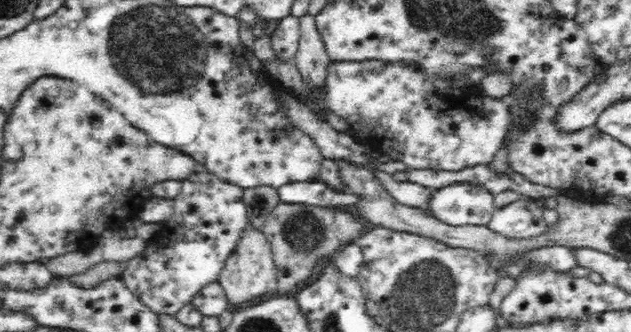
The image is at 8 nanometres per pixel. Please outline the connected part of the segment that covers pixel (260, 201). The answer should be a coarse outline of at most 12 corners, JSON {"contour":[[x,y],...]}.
{"contour":[[245,188],[251,227],[261,231],[281,202],[277,188]]}

